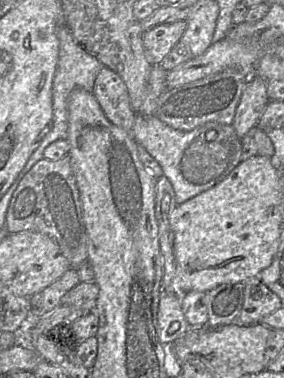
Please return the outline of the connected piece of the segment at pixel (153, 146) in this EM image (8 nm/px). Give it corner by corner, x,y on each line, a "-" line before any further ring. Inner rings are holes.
136,114
131,133
160,164
171,182
177,204
204,192
226,177
241,161
242,138
232,124
207,122
191,131
174,129
156,116

